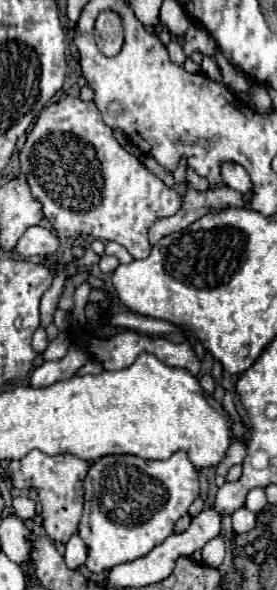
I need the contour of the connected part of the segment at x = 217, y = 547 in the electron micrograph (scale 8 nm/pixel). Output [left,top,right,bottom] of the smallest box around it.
[202,536,226,568]

